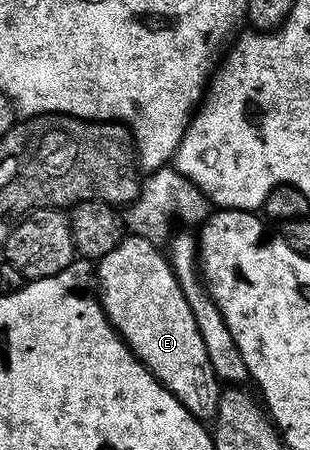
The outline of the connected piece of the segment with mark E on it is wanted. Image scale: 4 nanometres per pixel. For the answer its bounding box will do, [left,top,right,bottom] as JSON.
[97,237,221,420]

